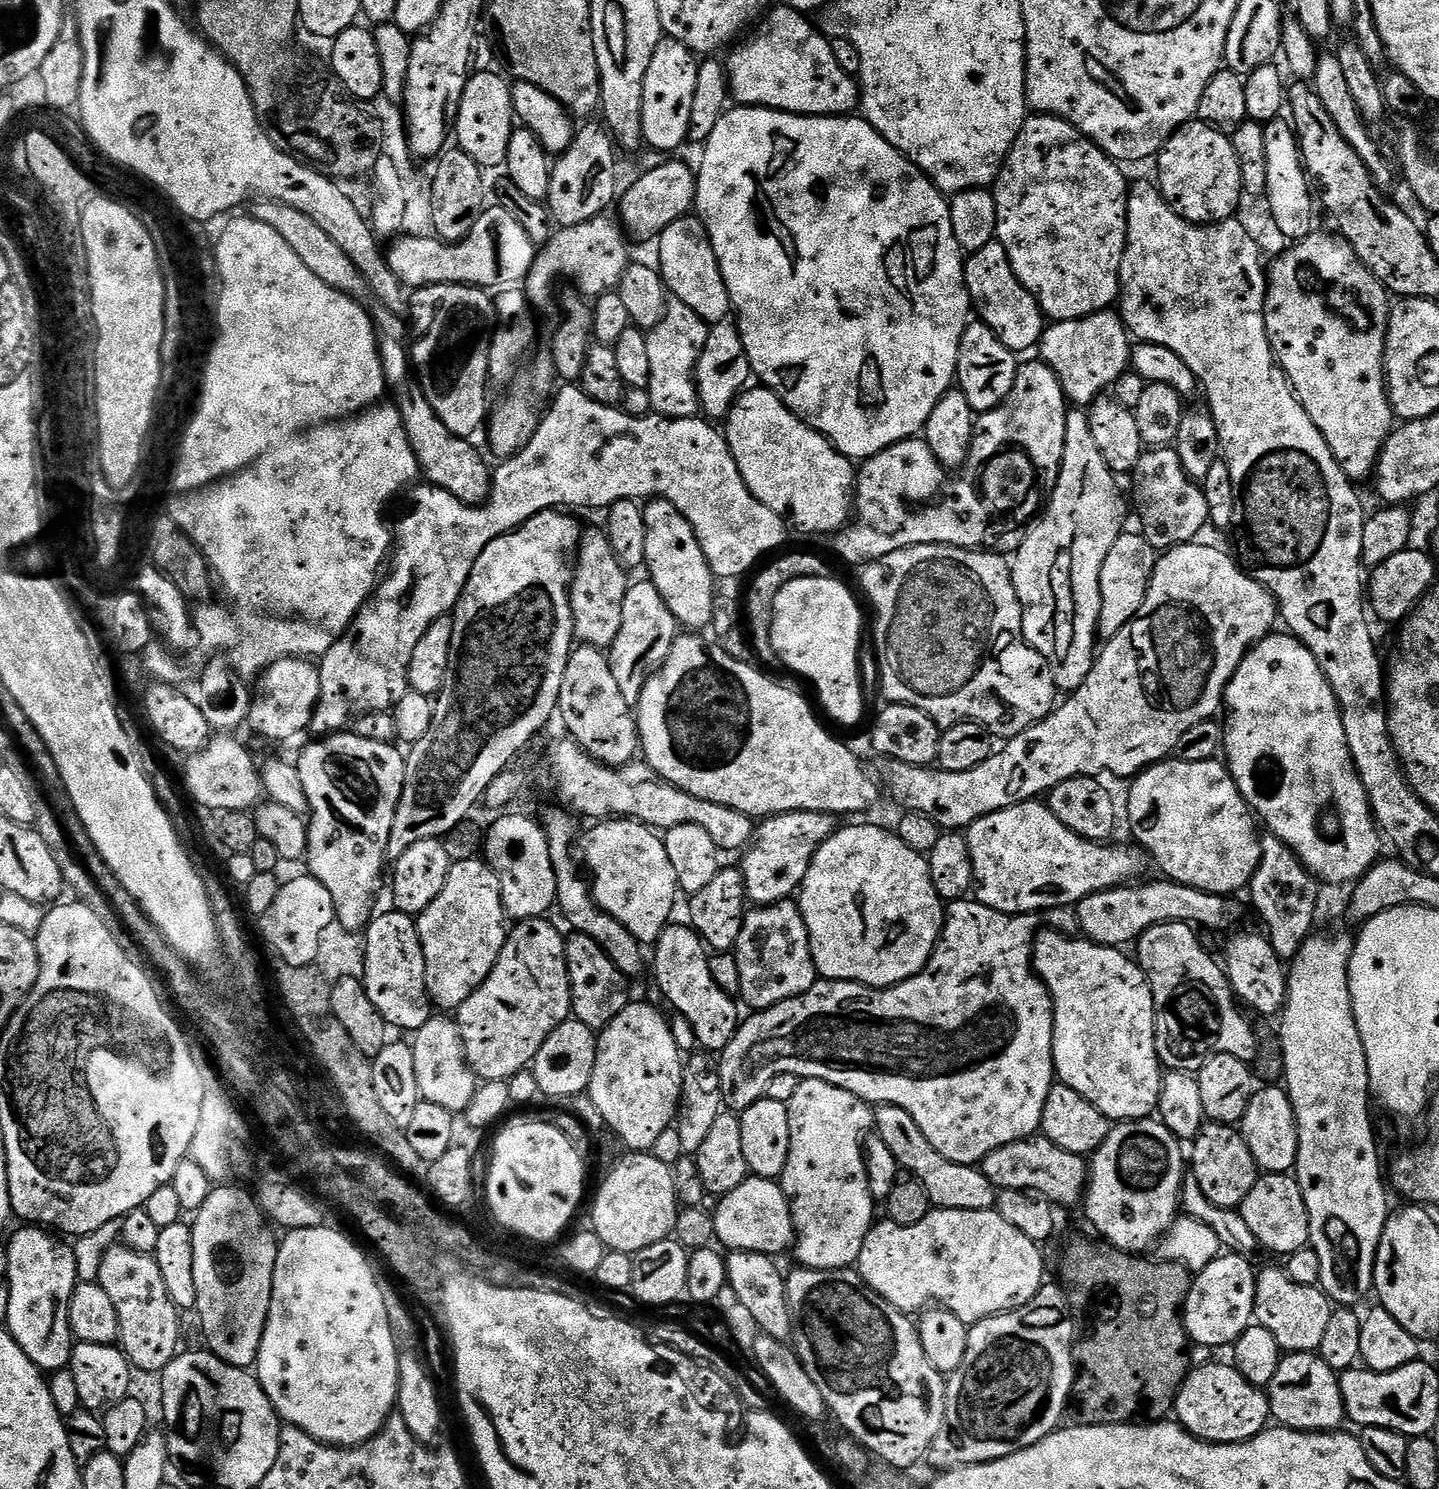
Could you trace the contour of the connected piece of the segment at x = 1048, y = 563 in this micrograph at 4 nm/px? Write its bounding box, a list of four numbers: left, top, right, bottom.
[1010,411,1130,694]

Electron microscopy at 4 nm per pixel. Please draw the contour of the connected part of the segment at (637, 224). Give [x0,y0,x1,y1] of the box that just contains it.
[619,160,697,239]

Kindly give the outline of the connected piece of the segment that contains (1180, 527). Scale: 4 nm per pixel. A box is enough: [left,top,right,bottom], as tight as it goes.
[1130,447,1209,550]

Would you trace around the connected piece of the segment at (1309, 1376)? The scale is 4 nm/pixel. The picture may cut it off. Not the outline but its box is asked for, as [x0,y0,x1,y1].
[1266,1352,1345,1432]

